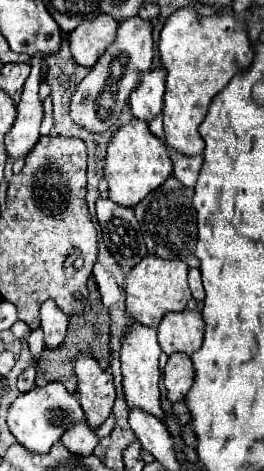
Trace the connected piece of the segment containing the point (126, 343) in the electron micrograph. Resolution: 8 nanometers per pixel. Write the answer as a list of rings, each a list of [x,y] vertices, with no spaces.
[[[135,322],[127,332],[127,336],[123,338],[123,346],[121,346],[121,374],[123,374],[125,400],[129,408],[139,408],[163,422],[165,414],[161,408],[161,390],[159,390],[159,376],[161,376],[159,356],[161,356],[161,348],[157,342],[157,330]]]

